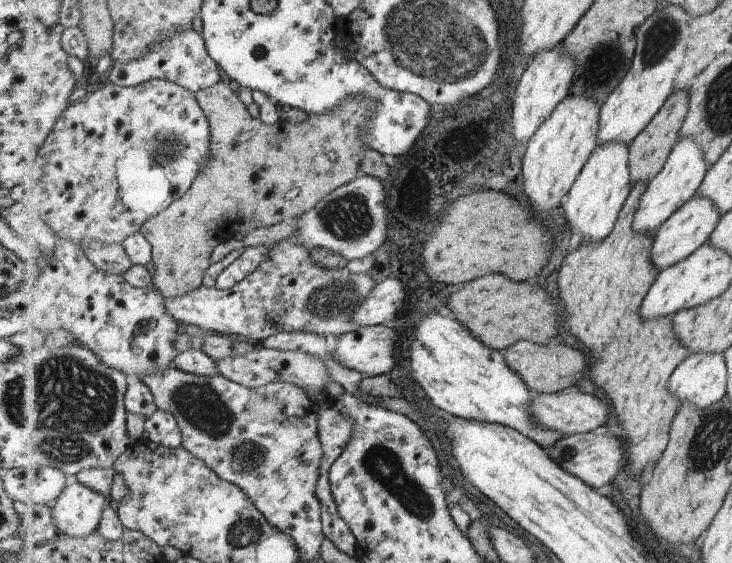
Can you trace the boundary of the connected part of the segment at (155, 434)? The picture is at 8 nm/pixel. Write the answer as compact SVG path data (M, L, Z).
M158 409L146 420L144 440L179 449L183 447L184 435L174 415Z

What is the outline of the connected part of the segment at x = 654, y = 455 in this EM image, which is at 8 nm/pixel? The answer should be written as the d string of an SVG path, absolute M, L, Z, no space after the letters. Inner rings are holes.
M643 180L632 186L632 193L629 194L611 234L601 244L593 246L583 244L573 250L563 260L556 281L556 287L560 290L558 304L561 304L569 314L565 320L567 324L564 326L571 328L571 334L584 344L583 348L589 352L591 358L595 356L588 377L612 402L611 422L617 424L619 422L625 432L625 438L629 440L629 465L633 474L643 474L643 470L647 470L653 464L655 468L667 449L673 421L676 420L682 405L681 400L669 392L669 380L679 365L691 355L690 350L687 350L677 338L671 314L653 320L643 320L641 316L643 301L660 273L653 264L653 244L657 238L655 230L643 234L635 232L635 214L651 181Z

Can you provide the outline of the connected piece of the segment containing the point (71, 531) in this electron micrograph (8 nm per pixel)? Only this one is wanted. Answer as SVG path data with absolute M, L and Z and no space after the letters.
M75 479L52 505L53 521L59 533L86 538L98 531L109 504L104 495Z

